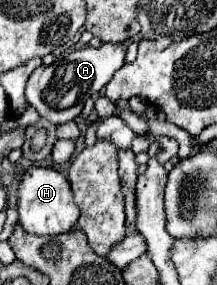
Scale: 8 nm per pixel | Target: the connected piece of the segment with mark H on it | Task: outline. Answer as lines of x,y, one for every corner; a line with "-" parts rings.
30,166
20,180
18,188
18,214
20,214
20,226
28,234
62,234
70,232
74,224
78,222
80,208
74,202
70,182
66,176
54,168
48,166

